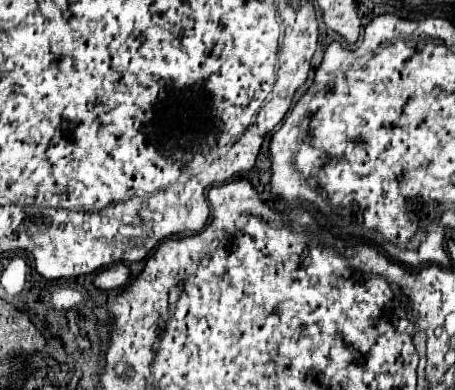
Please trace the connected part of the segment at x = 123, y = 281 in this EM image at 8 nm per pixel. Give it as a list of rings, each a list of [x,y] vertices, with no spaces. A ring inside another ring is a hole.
[[[113,264],[109,266],[109,270],[101,272],[95,276],[95,286],[103,288],[103,290],[113,290],[113,288],[123,288],[131,282],[131,270],[127,264]]]

